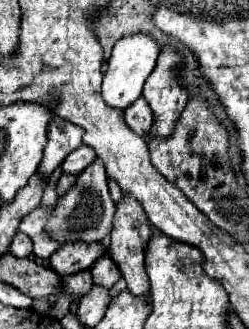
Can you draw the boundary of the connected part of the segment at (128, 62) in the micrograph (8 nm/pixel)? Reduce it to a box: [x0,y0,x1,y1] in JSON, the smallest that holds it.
[103,31,159,109]

